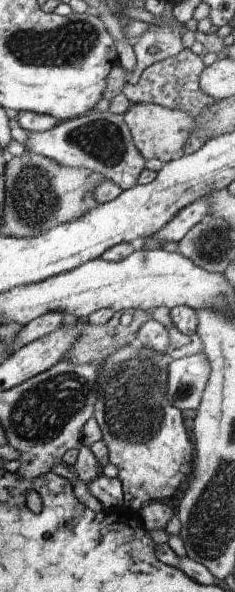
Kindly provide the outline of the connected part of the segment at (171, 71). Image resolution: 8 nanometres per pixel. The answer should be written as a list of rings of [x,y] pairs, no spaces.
[[[183,48],[177,55],[166,57],[147,66],[140,75],[124,87],[122,93],[133,104],[157,104],[191,116],[199,116],[219,101],[206,94],[200,86],[200,75],[205,69],[203,56],[204,54],[193,53],[191,48]]]

